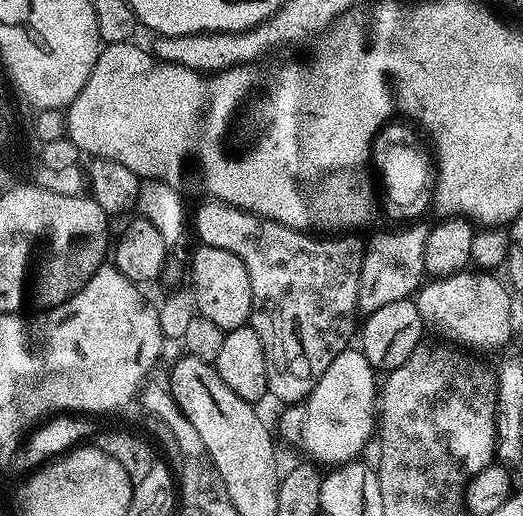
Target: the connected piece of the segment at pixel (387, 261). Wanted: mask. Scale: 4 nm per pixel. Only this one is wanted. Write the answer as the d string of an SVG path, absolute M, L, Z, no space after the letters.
M423 222L395 226L392 232L379 232L366 241L363 250L361 285L358 287L358 306L362 313L370 314L388 305L414 295L425 278L425 242L429 231Z

